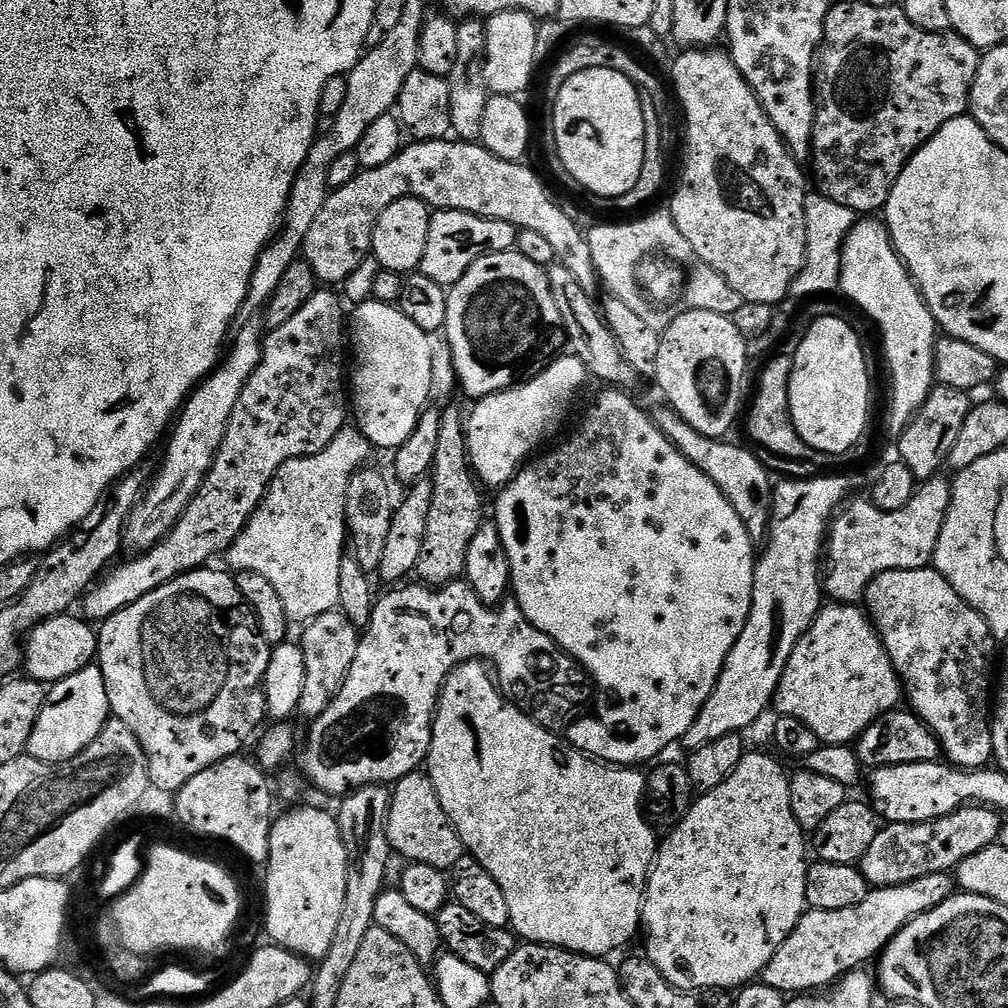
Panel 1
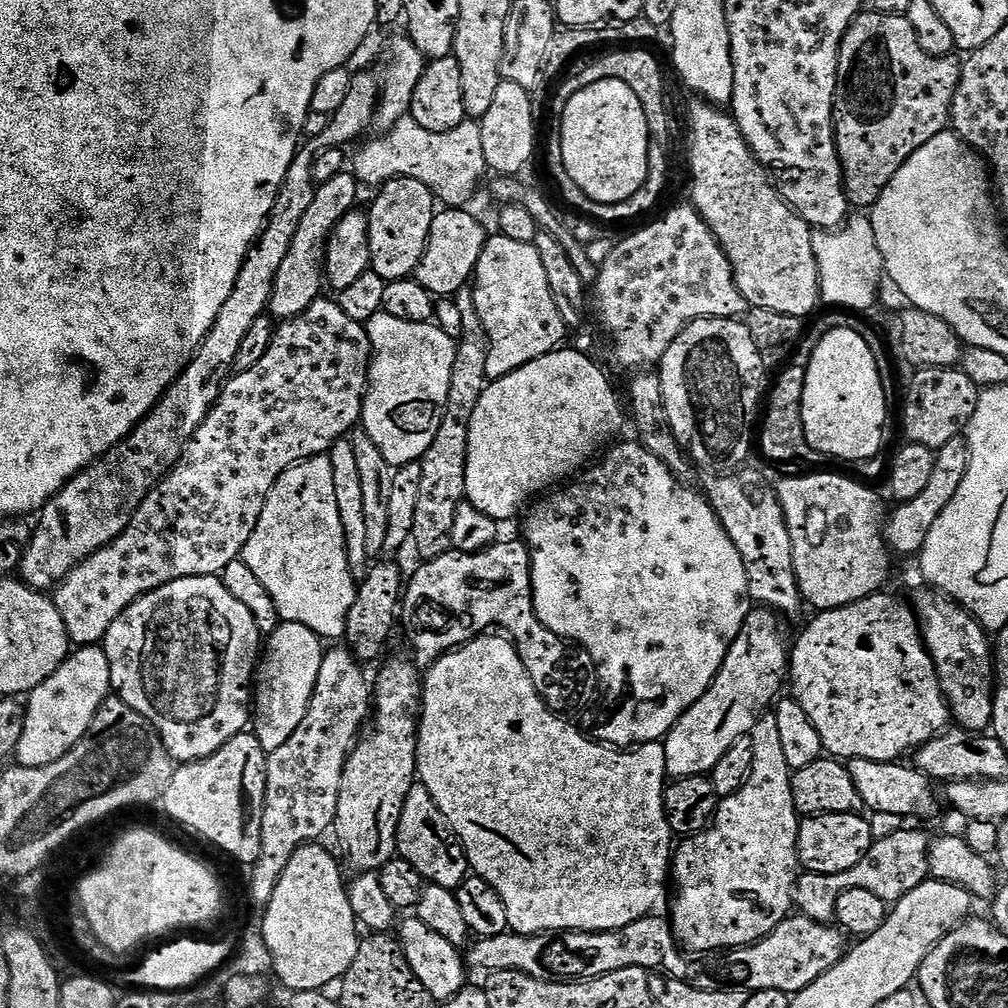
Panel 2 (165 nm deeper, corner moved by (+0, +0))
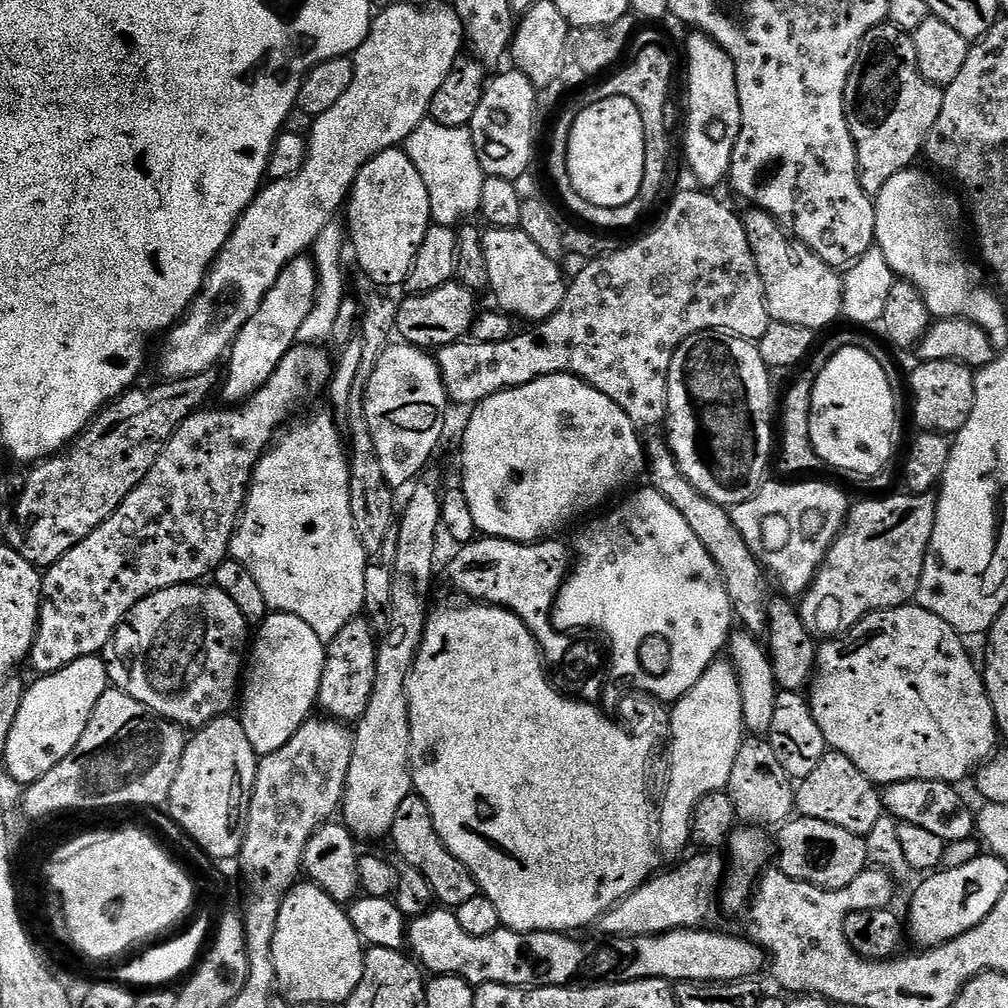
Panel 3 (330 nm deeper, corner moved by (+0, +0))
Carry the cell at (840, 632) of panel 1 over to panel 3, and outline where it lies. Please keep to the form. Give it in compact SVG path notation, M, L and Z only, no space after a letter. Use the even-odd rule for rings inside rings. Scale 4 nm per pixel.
M913 602L903 604L897 608L887 608L881 612L872 612L866 618L862 618L843 636L829 639L819 645L816 654L816 670L814 679L810 684L810 703L814 722L818 722L818 730L822 730L825 745L833 752L846 754L866 778L870 778L877 786L887 786L898 782L910 782L911 780L933 780L934 782L946 782L947 784L959 785L959 780L964 780L973 775L976 769L989 759L997 751L998 729L994 706L988 697L988 691L984 685L984 677L981 669L972 661L970 653L964 649L965 641L960 633L950 626L950 622L942 622L938 614L921 608Z

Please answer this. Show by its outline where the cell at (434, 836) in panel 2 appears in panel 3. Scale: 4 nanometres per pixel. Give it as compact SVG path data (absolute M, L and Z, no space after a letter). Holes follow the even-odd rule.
M410 795L406 798L406 802L402 802L402 806L398 806L398 818L394 818L391 840L397 854L405 860L403 863L423 874L433 897L443 907L454 910L462 906L462 902L470 902L470 898L478 894L476 879L469 874L466 865L458 862L454 854L450 854L438 830L434 830L434 818L430 818L430 806L426 806L426 802L420 796Z

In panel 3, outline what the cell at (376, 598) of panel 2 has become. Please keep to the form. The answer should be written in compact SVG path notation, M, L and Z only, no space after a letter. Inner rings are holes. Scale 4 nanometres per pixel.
M367 619L351 620L345 628L327 641L324 653L324 669L318 697L318 708L325 717L341 722L358 722L370 706L370 694L374 690L376 650L378 636Z

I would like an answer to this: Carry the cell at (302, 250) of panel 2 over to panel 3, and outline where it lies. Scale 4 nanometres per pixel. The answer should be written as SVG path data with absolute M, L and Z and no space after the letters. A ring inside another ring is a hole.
M309 255L292 259L267 292L257 313L242 326L229 349L226 360L228 370L225 370L220 386L220 395L222 394L227 405L244 403L254 395L276 372L285 354L295 347L302 323L306 322L307 315L316 304L317 274L316 264Z

